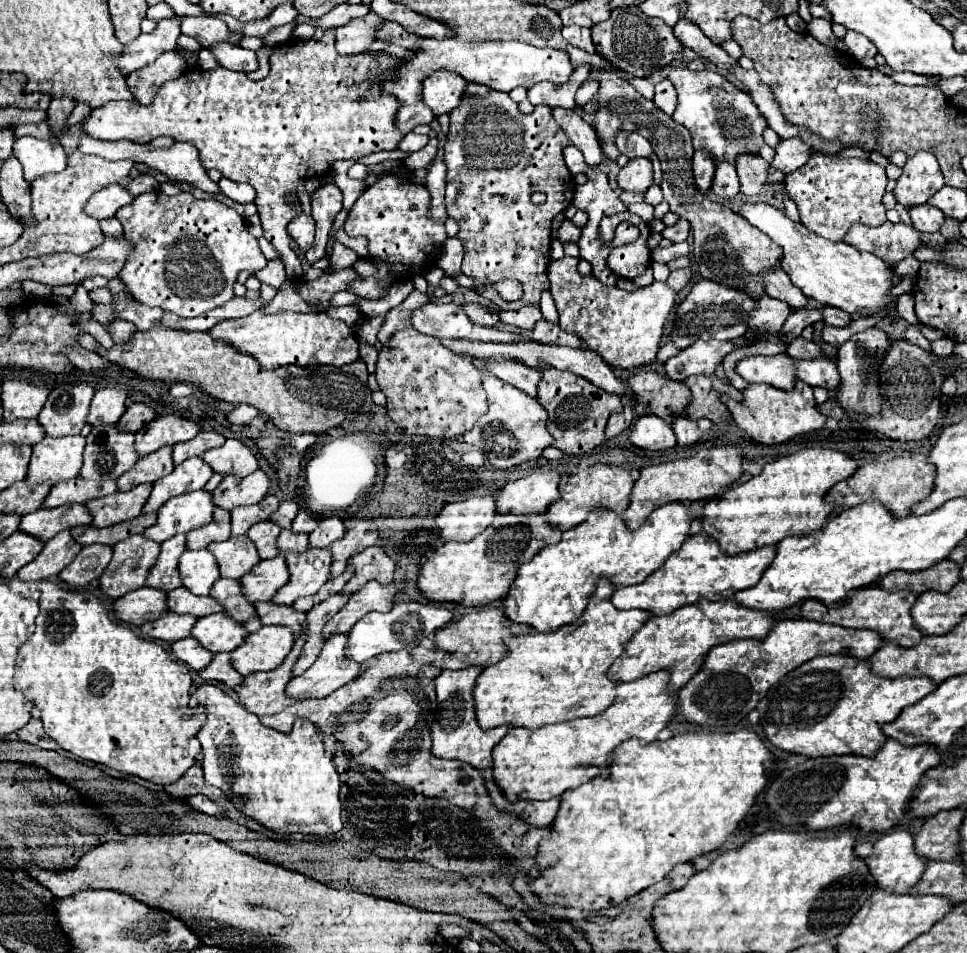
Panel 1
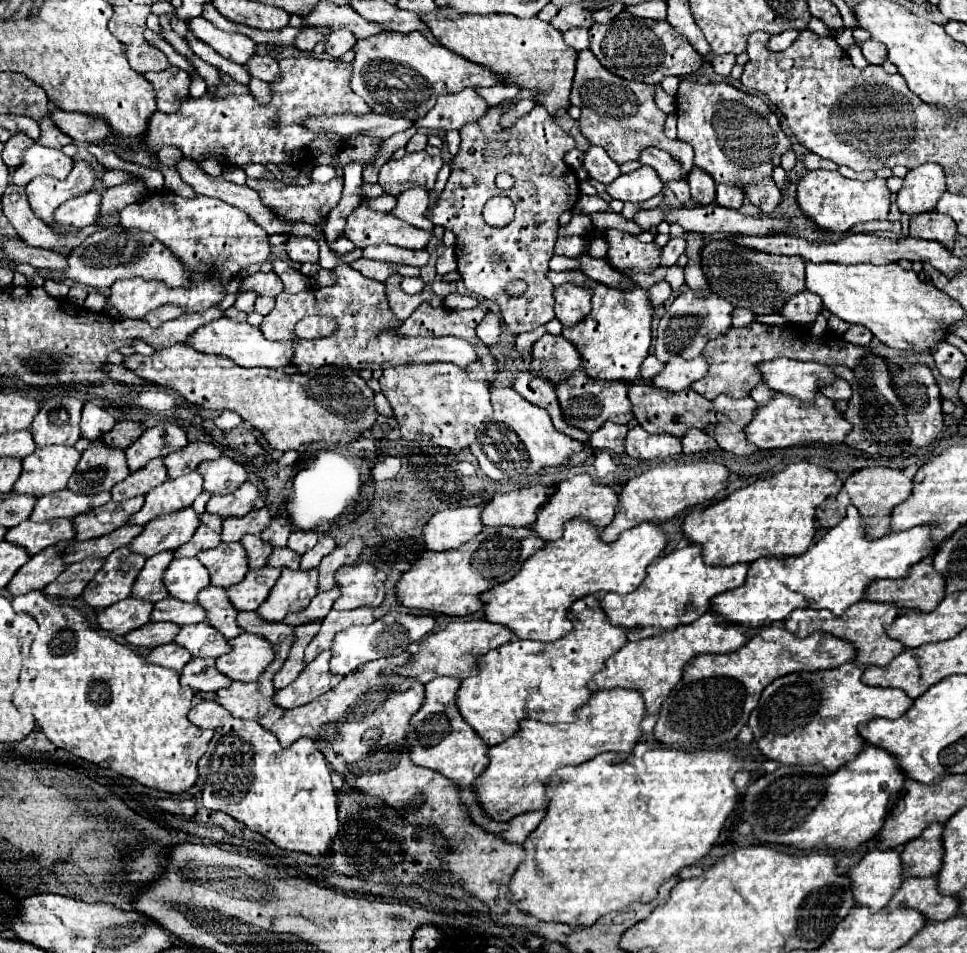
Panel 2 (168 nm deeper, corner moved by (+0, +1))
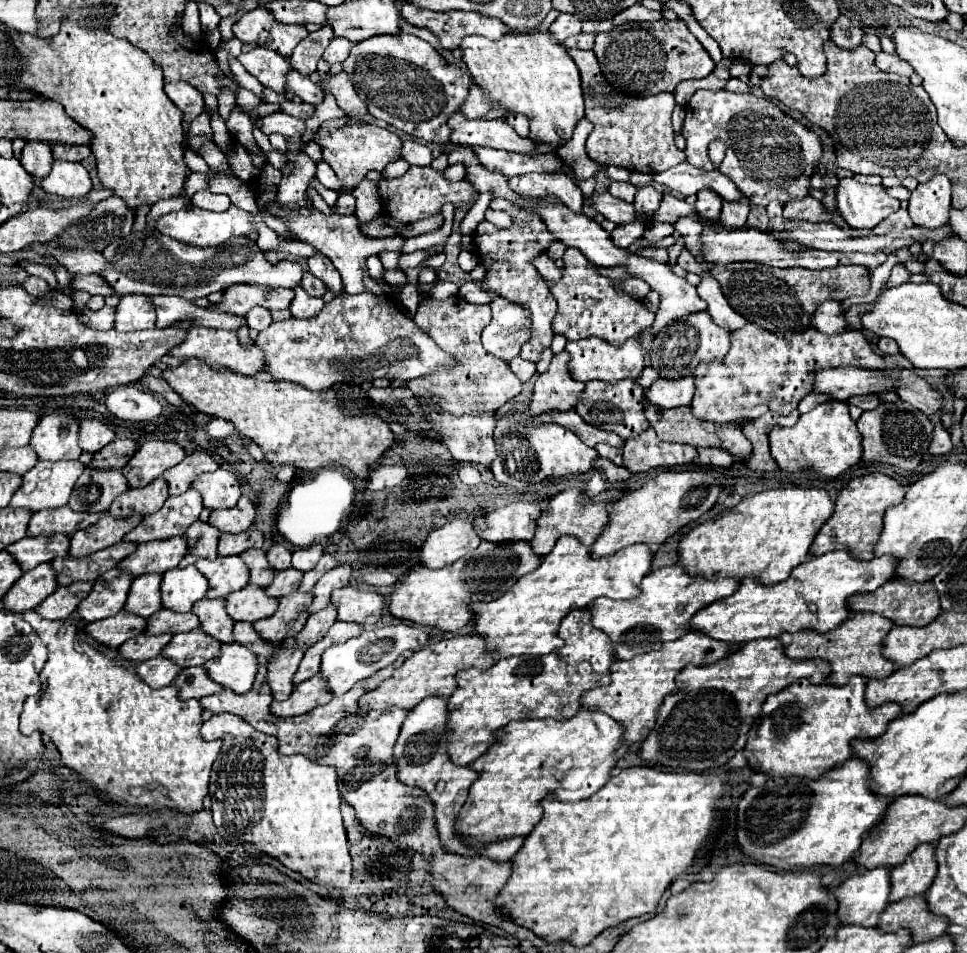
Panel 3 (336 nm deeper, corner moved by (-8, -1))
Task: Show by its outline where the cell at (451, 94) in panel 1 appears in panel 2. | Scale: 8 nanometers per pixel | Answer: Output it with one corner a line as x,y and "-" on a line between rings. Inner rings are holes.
462,90
458,94
448,94
438,98
434,110
426,118
418,120
416,126
434,128
434,130
460,130
470,122
478,122
486,116
488,104
476,96
474,90

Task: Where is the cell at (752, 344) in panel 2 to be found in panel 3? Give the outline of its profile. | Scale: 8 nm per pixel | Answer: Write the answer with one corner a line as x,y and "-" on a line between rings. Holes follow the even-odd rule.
746,324
732,334
732,346
724,360
712,360
710,364
698,364
694,370
696,394
692,400
692,410
702,420
712,422
732,422
754,420
766,412
790,414
796,410
798,402
812,392
812,372
818,368
838,368
838,366
856,366
882,370
888,378
896,380
894,392
900,400
912,404
926,416
936,414
942,408
942,398
934,392
924,378
894,364
888,356
878,356
872,350
872,344
864,338
862,332
842,332
826,336
816,328
806,328
792,334
792,338
782,338
774,332
766,332
756,324

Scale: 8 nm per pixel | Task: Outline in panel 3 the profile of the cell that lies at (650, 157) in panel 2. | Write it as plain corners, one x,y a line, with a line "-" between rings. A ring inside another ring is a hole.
688,160
664,170
664,172
656,172
654,174
654,182
660,186
666,186
666,190
676,190
682,196
690,196
690,194
698,194
704,188
714,190
716,194
720,194
724,200
744,200
742,192
738,192
738,188
732,184
732,180
724,174
720,174
718,170
712,172
702,172
700,168
694,168
694,164
690,164

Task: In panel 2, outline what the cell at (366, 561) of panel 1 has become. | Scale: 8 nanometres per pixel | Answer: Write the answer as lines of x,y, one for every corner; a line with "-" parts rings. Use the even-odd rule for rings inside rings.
368,562
342,566
342,570
338,570
338,574
336,574
336,586
340,588
342,596
334,602
334,610
354,610
354,608
362,608
362,606
376,608
384,600
384,584
380,582
376,568

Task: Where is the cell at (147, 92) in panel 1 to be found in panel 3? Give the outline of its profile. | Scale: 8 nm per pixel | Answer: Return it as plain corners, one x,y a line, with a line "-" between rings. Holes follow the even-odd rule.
166,82
164,84
164,92
184,112
184,120
186,122
192,122
204,110
204,98
192,84

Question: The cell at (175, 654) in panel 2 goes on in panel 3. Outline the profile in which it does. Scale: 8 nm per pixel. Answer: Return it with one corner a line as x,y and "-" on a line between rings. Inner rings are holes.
156,656
146,662
140,662
136,666
136,672
152,688
162,688
162,686
172,684
182,670
178,668
178,664
174,664
174,660
170,660
166,656

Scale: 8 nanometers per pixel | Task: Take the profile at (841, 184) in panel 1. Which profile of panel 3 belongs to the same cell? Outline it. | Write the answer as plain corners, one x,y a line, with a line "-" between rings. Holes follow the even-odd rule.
840,178
836,186
836,206
840,216
850,228
872,230
878,222
882,222
886,216
896,212
900,208
900,202
896,198
890,198
884,186
868,186
868,184
856,182
854,178

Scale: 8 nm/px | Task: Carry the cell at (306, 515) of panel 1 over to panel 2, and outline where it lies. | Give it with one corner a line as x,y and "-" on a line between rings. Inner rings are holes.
296,530
296,532
292,532
292,534
290,534
288,548
302,556
306,550
314,548
314,546
316,546
316,542
318,542
318,532
316,532
316,530
310,530
310,532

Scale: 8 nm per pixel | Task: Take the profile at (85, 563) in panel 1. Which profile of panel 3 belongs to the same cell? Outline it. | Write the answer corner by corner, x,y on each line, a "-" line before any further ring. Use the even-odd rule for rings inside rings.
90,580
78,582
78,584
68,584
66,588
58,586
50,598
46,598
42,604
36,606
36,612
48,620
64,620
90,594
92,586
94,586
94,582
90,582

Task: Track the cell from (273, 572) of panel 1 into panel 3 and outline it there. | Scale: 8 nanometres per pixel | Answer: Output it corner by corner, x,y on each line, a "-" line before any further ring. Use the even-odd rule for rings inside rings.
248,584
246,588
232,592
226,596
226,612
232,620
256,622
260,618
268,618
278,610
278,598
266,594
266,588
258,588
256,584

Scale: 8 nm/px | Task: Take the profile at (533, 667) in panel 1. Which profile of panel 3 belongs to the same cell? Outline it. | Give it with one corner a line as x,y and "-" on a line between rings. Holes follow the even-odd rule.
588,608
570,612
570,616
562,620
558,634
566,644
546,656
510,656
498,660
488,670
470,668
458,672
458,690
448,698
448,742
450,760
454,764
472,764
494,744
496,732
510,720
572,718
580,710
584,690
610,682
610,664
616,660
614,644
610,644
604,632
592,626
592,612

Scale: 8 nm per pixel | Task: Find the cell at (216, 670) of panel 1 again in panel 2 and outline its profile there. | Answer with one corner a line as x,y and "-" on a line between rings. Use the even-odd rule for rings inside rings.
192,658
180,674
180,684
190,686
194,692
216,692
226,688
230,682
228,676
216,670
212,658

